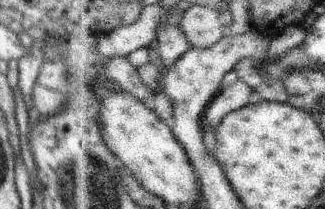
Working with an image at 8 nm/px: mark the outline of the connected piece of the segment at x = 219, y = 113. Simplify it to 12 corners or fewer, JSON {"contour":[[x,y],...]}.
{"contour":[[239,79],[212,101],[205,126],[219,127],[233,111],[257,99],[251,85]]}

